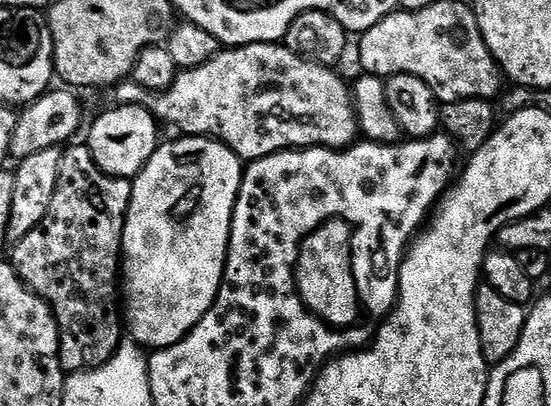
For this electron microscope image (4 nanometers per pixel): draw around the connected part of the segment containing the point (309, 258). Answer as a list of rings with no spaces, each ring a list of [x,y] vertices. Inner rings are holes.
[[[328,220],[318,231],[304,240],[300,248],[300,262],[296,269],[296,286],[300,290],[300,297],[308,311],[313,312],[319,320],[332,325],[337,330],[348,330],[360,316],[360,304],[356,299],[362,296],[358,287],[358,272],[352,259],[352,225],[345,220]]]

